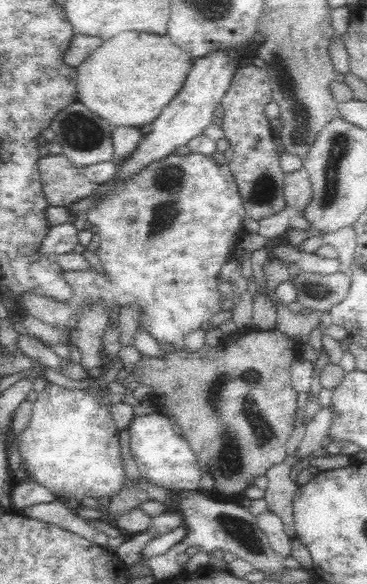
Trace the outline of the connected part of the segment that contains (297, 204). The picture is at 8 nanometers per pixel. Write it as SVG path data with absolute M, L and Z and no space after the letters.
M305 167L284 174L283 192L286 204L303 216L303 210L313 197L311 179Z

